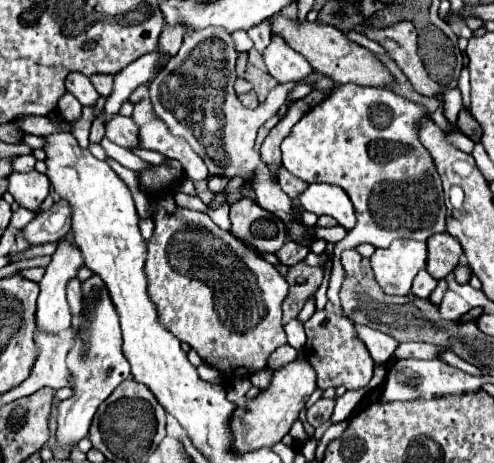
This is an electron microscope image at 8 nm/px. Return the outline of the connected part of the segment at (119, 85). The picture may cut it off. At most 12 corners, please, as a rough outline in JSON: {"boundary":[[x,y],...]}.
{"boundary":[[158,53],[142,55],[114,77],[104,123],[136,87],[156,75]]}

